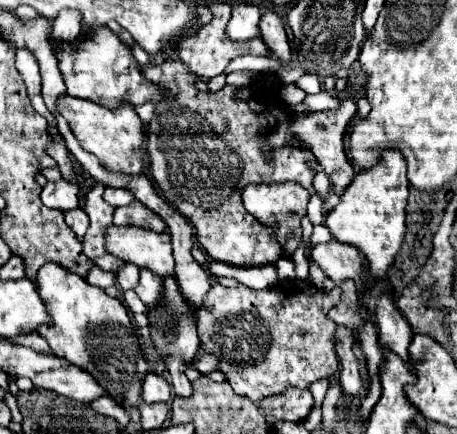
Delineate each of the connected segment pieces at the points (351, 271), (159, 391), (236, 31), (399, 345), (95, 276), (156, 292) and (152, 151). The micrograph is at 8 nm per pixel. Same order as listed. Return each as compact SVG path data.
M331 240L325 244L317 244L313 248L311 256L333 282L341 282L347 278L355 280L357 290L361 294L363 258L361 258L361 252L357 252L357 248L353 248L349 244L341 244L337 240Z
M151 372L143 380L143 394L141 394L141 398L147 404L169 402L169 398L171 398L171 386L167 384L167 380L163 376L157 376L157 374Z
M237 4L233 6L233 16L227 26L227 34L233 40L249 40L259 34L261 12L255 4Z
M383 294L377 300L375 306L375 320L379 328L379 348L393 350L399 358L409 362L407 346L413 336L413 330L407 322L407 318L399 312L399 308L393 304L389 294Z
M91 268L87 272L87 278L85 278L89 284L93 286L99 286L99 288L107 288L107 286L113 286L115 284L115 274L113 272L101 272L101 268Z
M139 268L141 270L141 278L139 284L135 286L137 296L147 304L147 306L155 306L163 294L163 284L161 278L153 272L149 272L147 268Z
M167 60L167 62L163 62L163 64L149 66L149 68L143 70L143 76L145 76L149 82L161 86L161 88L167 92L165 102L157 102L157 104L155 104L155 116L153 116L153 120L147 124L147 130L145 130L145 132L147 132L147 154L149 154L149 164L147 164L147 168L149 168L149 174L151 174L153 182L157 182L157 186L161 188L161 194L165 196L165 200L193 224L195 238L197 238L197 242L203 246L203 250L209 254L209 258L219 260L219 262L223 262L223 264L231 264L231 266L265 266L265 264L275 264L275 262L281 258L281 246L277 244L277 240L273 240L273 228L265 228L265 224L261 224L259 220L255 220L255 218L245 210L245 206L241 204L241 192L243 192L243 188L245 188L249 182L265 182L265 184L273 184L273 182L299 182L299 184L305 184L307 190L313 190L315 170L309 168L309 162L315 162L315 156L313 156L309 150L301 150L301 148L295 148L295 146L283 146L283 148L273 150L273 158L267 160L265 154L263 154L265 140L257 140L257 136L255 136L255 134L257 134L257 126L259 126L259 118L257 118L257 114L249 108L247 102L237 102L237 100L235 100L233 94L237 92L237 88L225 86L221 92L215 92L215 94L211 94L211 92L199 92L199 90L195 88L195 76L189 74L189 72L185 72L185 68L187 68L187 66L185 66L181 60Z

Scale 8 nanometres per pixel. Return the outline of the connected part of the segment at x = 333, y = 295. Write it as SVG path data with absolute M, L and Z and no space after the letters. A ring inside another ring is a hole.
M305 280L293 282L295 286L277 284L265 290L253 290L245 284L225 288L217 282L207 292L205 308L197 312L201 348L219 358L217 370L227 376L239 396L261 400L291 386L309 388L313 382L331 378L339 370L333 350L335 342L331 340L337 324L327 318L327 312L337 304L341 288L335 286L331 292L325 292L304 284Z

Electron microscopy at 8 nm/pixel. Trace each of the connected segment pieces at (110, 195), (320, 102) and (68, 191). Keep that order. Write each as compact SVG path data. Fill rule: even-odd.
M105 188L105 194L103 194L103 198L111 204L111 206L127 206L131 200L135 200L135 196L129 192L129 190L125 190L125 188Z
M325 90L317 92L317 94L307 94L305 96L305 104L311 108L311 110L333 110L333 108L339 108L341 100Z
M57 180L57 182L47 182L45 190L41 192L41 200L49 208L59 208L59 210L71 210L77 208L79 204L79 186L77 182L69 180Z

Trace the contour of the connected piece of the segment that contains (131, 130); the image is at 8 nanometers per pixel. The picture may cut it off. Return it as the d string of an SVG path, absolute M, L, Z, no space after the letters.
M65 94L61 96L61 100L57 100L57 110L69 122L69 128L79 140L81 148L85 152L95 154L97 160L101 160L103 168L123 174L141 174L143 170L141 144L145 142L145 132L141 130L143 122L131 104L121 104L121 108L109 110L101 108L99 104L93 104L91 100L79 100Z

